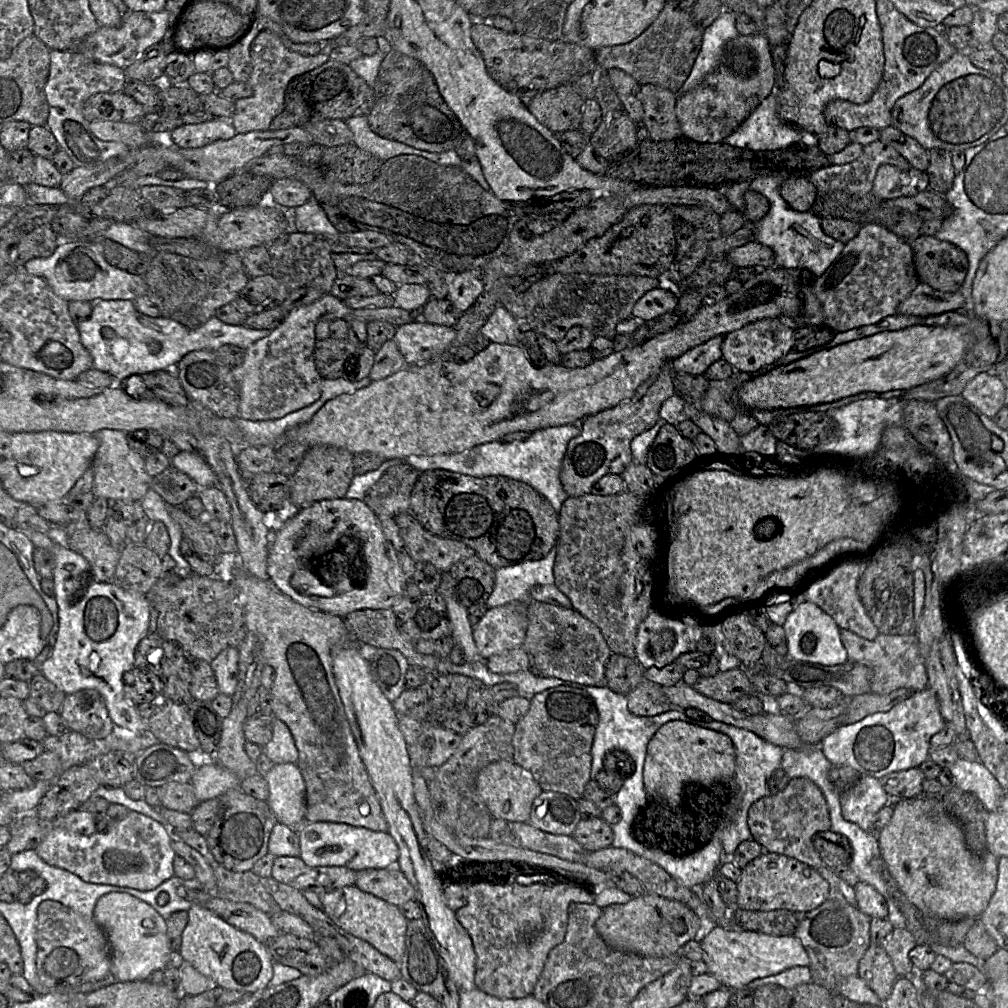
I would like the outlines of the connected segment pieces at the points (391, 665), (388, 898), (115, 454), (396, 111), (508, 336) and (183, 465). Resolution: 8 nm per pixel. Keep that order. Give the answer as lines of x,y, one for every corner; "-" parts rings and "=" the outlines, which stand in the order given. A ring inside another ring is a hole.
380,648
369,662
371,674
389,701
395,701
406,689
405,677
410,666
396,649
=
396,866
355,872
355,886
363,892
370,893
397,907
415,900
413,886
=
102,429
95,434
100,445
91,464
94,474
92,492
96,497
108,500
141,501
150,490
152,477
146,472
144,459
129,446
127,433
=
391,49
380,64
381,82
379,97
375,100
367,120
372,132
378,136
397,141
416,149
428,152
445,152
455,149
460,137
463,136
463,126
454,112
441,97
432,74
418,60
-
389,87
389,92
382,96
382,91
=
498,304
495,310
481,327
480,332
490,342
499,344
521,345
523,324
518,321
503,305
=
179,451
171,465
188,475
199,488
217,484
215,473
200,453

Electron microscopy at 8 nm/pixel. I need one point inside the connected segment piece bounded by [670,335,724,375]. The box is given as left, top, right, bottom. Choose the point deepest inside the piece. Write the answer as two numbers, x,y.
695,361

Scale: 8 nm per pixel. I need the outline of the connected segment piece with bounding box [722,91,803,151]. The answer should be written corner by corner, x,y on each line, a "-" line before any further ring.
772,91
753,113
722,142
753,151
780,149
803,139
803,135
785,123
777,114

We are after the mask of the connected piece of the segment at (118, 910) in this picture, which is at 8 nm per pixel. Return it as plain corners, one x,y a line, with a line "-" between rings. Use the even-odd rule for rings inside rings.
107,893
95,905
94,920
107,937
111,954
111,976
116,982
147,981
155,971
165,971
172,953
166,920
149,904
130,894

